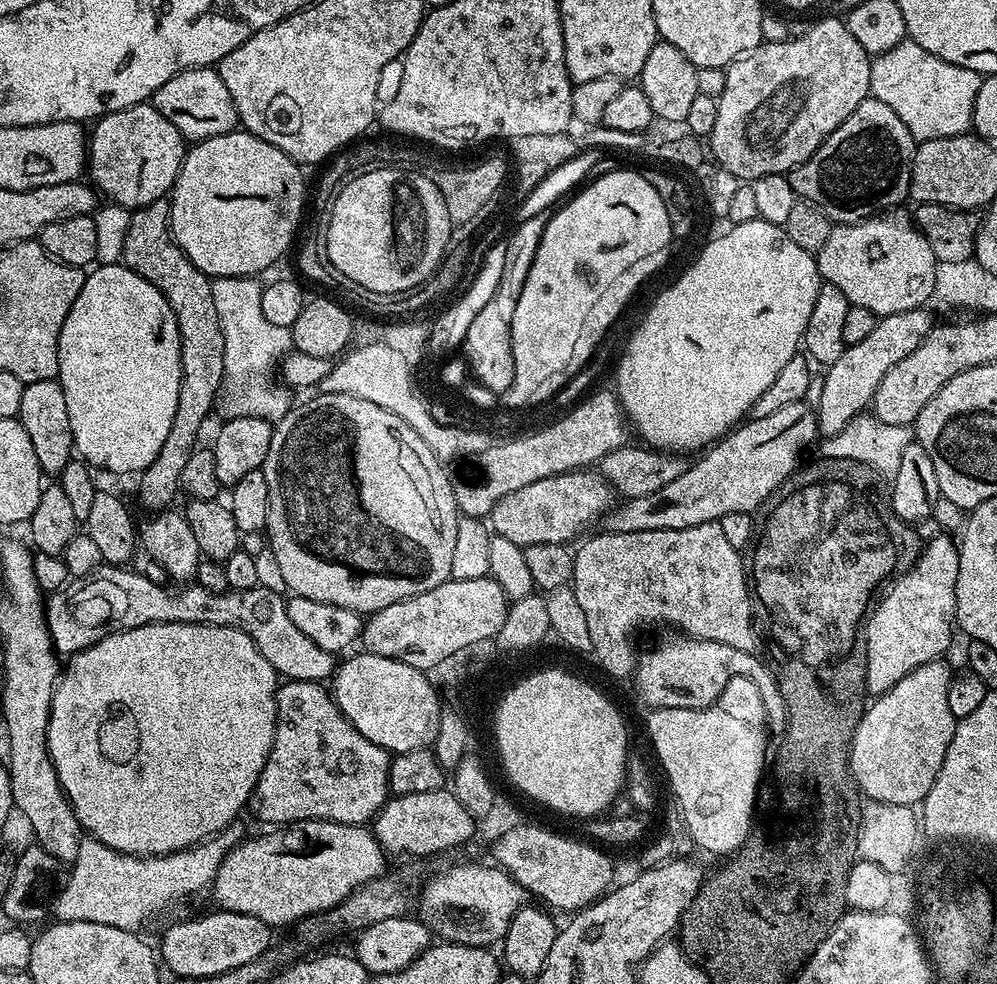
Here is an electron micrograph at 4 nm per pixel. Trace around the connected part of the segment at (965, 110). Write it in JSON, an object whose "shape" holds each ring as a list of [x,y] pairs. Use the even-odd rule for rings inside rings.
{"shape":[[[905,39],[894,50],[886,50],[875,57],[870,70],[870,86],[872,87],[871,99],[878,102],[886,102],[898,118],[902,118],[902,126],[910,130],[913,141],[941,140],[951,136],[963,136],[972,128],[972,115],[974,114],[974,102],[978,98],[981,75],[974,70],[966,70],[966,66],[954,66],[928,50],[922,50],[918,42]]]}

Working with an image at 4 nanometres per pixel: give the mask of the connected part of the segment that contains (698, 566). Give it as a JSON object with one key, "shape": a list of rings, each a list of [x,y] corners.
{"shape":[[[702,522],[702,526],[686,526],[686,530],[638,530],[630,534],[601,531],[599,535],[575,549],[570,587],[578,598],[578,606],[586,613],[591,655],[596,656],[606,675],[631,677],[638,659],[638,648],[632,645],[636,631],[643,624],[660,624],[663,620],[686,636],[722,642],[734,646],[734,650],[757,651],[758,628],[755,623],[752,625],[754,597],[746,575],[746,560],[726,542],[719,522]]]}

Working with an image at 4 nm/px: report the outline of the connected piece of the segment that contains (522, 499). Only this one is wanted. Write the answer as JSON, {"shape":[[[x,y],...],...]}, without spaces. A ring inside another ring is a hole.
{"shape":[[[577,470],[547,476],[514,494],[506,494],[491,510],[490,528],[495,535],[510,538],[510,542],[521,548],[535,544],[567,545],[587,524],[601,519],[613,507],[614,489],[599,471]]]}

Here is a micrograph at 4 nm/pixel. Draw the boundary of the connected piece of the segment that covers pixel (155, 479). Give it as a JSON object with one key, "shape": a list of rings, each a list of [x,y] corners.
{"shape":[[[167,199],[155,200],[144,208],[137,208],[129,218],[129,229],[122,247],[121,261],[125,268],[134,270],[146,282],[150,282],[170,302],[180,335],[180,385],[178,386],[178,410],[174,410],[174,422],[158,458],[139,473],[140,485],[136,496],[149,513],[165,511],[181,487],[182,470],[190,462],[190,454],[197,448],[200,427],[218,404],[220,383],[224,380],[224,335],[218,309],[214,307],[212,280],[186,258],[176,245],[170,227],[170,204]]]}

